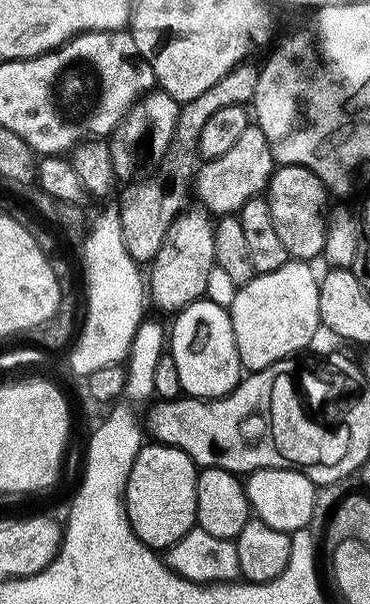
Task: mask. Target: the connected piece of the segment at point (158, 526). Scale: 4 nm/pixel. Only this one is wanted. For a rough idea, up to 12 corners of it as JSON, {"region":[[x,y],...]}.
{"region":[[168,444],[140,447],[127,483],[142,544],[197,527],[200,469]]}

